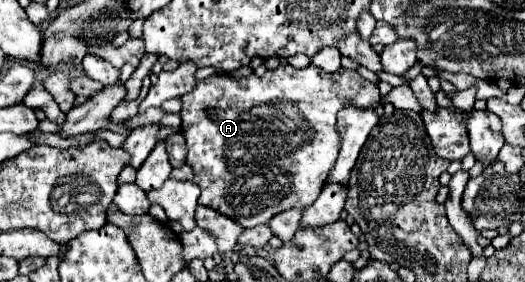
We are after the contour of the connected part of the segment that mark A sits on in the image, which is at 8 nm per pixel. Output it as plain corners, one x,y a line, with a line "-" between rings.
281,64
263,76
213,76
197,80
195,88
183,96
181,116
189,148
187,164
193,168
193,180
201,188
199,204
221,212
245,230
267,224
279,212
311,206
325,184
325,174
329,174
337,158
337,112
345,104
371,106
377,100
377,84
355,74
355,70
325,72
313,64
307,68

